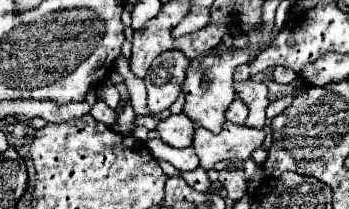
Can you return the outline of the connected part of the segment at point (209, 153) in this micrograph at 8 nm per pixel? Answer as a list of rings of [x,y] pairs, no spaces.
[[[226,122],[220,134],[212,134],[206,128],[195,125],[193,148],[200,158],[204,170],[214,168],[218,162],[246,162],[252,158],[252,152],[262,146],[264,132],[240,124]]]

